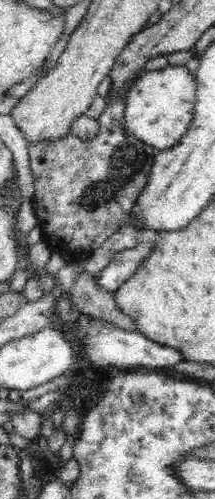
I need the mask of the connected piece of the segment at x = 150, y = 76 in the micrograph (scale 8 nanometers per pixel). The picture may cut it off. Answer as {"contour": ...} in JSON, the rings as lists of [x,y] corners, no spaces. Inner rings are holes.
{"contour":[[[167,65],[163,69],[144,71],[130,84],[124,100],[126,131],[157,152],[175,146],[193,122],[196,88],[196,77],[185,66]]]}

